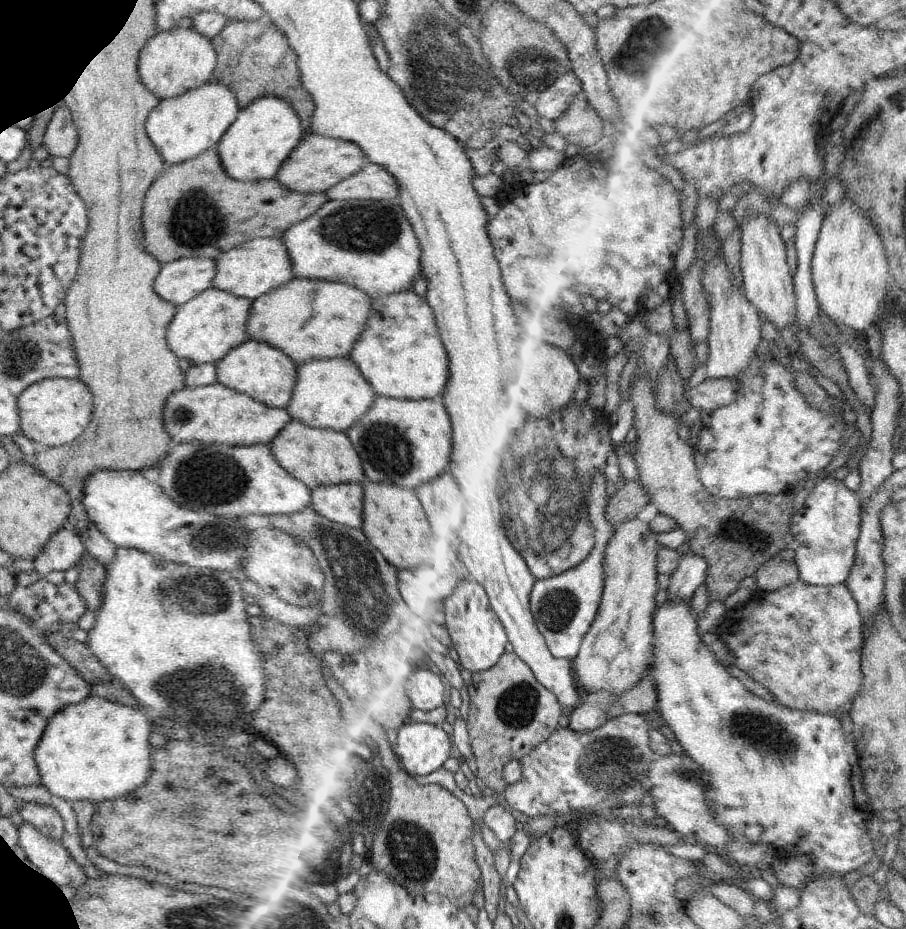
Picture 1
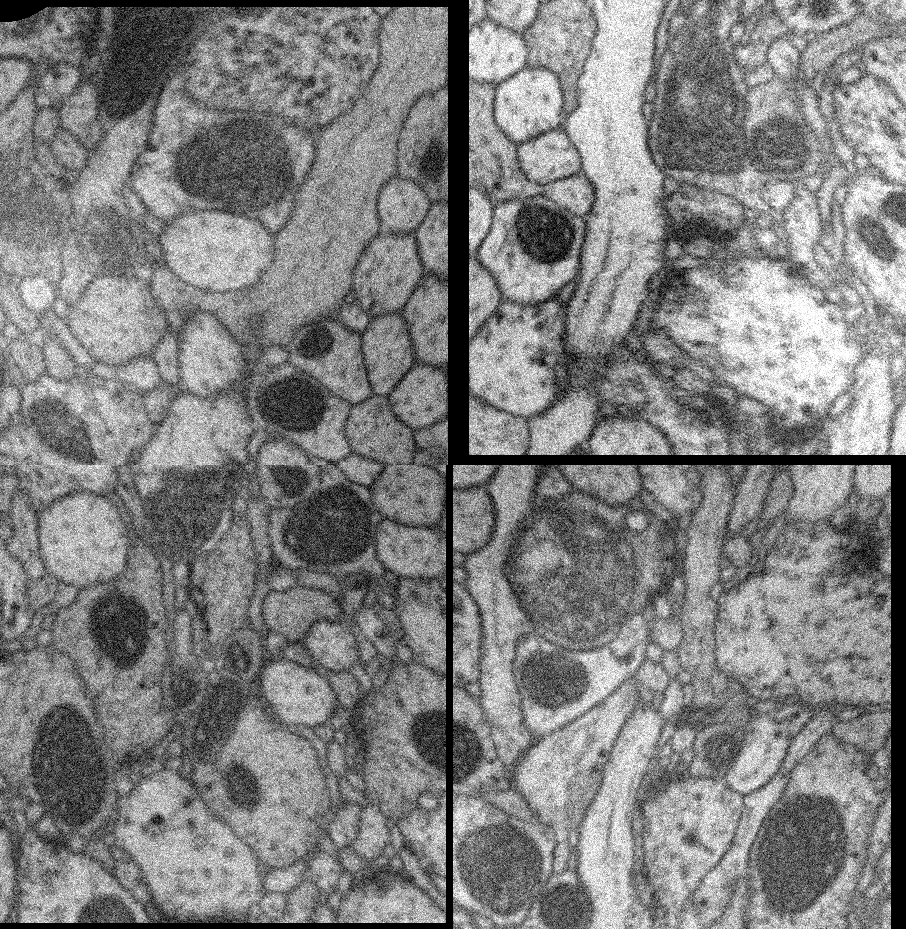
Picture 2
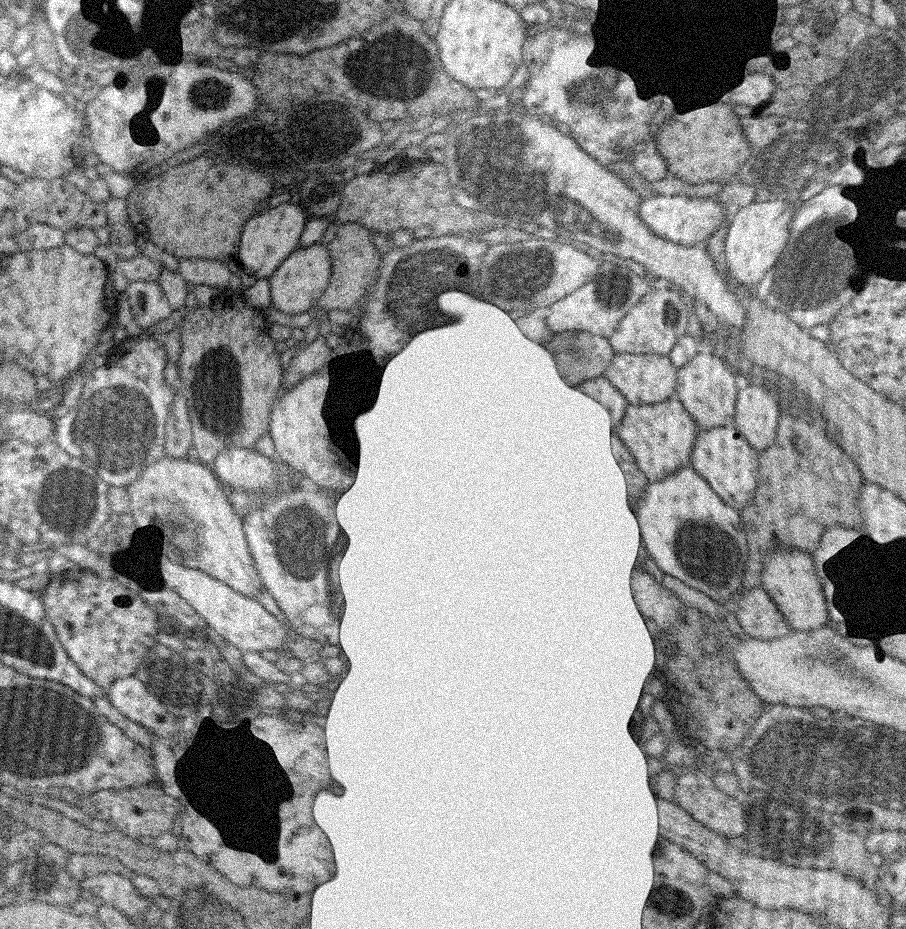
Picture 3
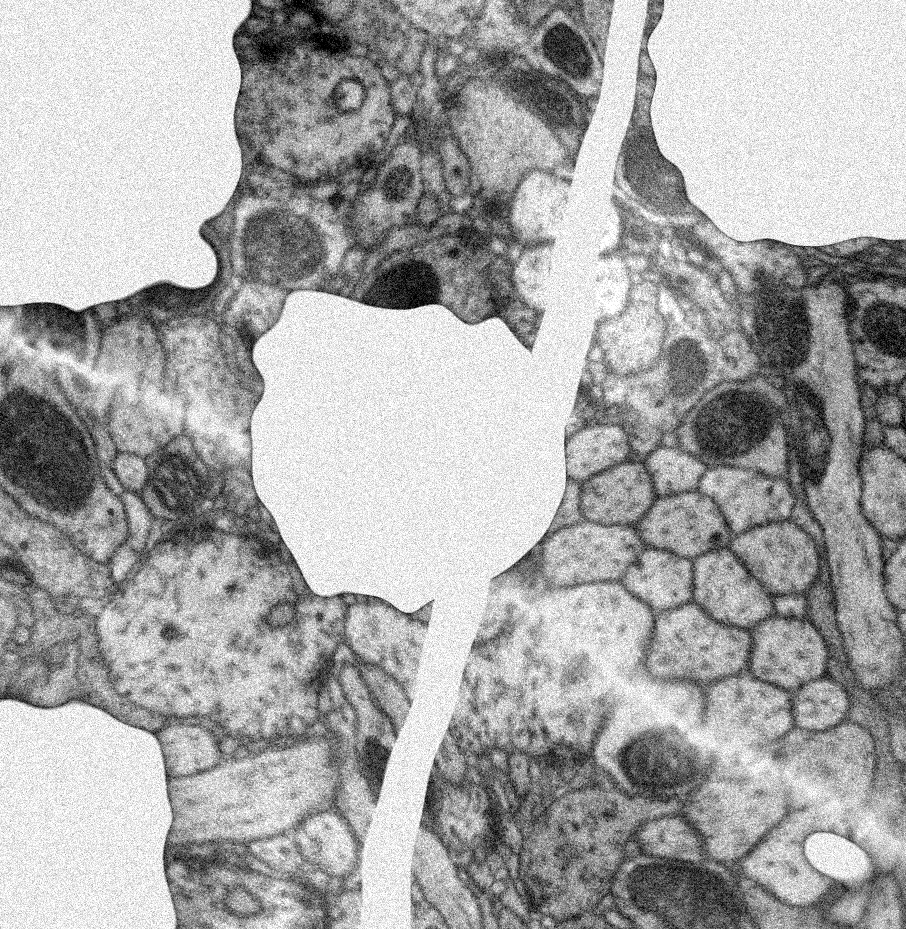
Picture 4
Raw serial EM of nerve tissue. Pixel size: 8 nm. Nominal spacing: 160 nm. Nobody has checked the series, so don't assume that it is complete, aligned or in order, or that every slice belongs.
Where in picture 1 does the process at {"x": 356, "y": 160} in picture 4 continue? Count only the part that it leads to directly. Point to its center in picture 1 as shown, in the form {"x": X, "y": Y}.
{"x": 553, "y": 883}

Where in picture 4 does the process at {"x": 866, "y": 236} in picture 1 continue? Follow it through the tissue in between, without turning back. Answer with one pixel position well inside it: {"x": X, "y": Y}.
{"x": 186, "y": 750}

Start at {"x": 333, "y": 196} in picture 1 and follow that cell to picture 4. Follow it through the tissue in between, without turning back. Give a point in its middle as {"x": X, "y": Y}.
{"x": 666, "y": 837}

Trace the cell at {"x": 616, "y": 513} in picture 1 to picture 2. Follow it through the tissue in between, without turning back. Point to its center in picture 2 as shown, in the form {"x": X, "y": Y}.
{"x": 668, "y": 632}

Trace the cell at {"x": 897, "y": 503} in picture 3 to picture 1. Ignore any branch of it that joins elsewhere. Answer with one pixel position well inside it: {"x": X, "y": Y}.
{"x": 187, "y": 125}

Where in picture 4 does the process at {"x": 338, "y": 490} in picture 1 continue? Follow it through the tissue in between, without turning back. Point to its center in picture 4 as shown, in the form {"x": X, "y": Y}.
{"x": 673, "y": 473}

